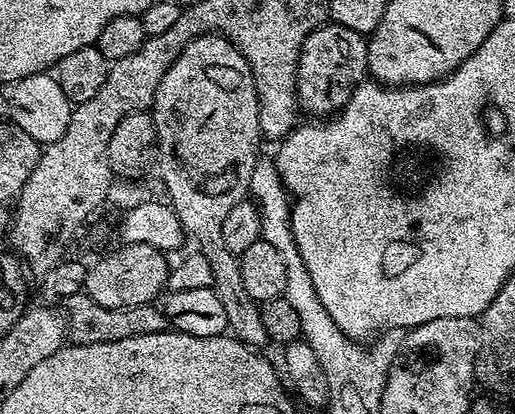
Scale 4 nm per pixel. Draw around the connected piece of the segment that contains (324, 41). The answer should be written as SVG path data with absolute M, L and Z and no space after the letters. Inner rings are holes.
M332 22L319 25L303 42L297 63L297 103L313 118L329 118L341 111L359 84L366 83L369 63L366 37Z

